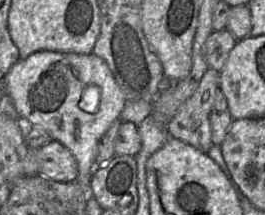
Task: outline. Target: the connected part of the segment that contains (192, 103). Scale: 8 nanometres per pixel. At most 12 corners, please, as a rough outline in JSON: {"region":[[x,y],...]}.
{"region":[[219,72],[198,88],[166,125],[169,137],[201,152],[212,147],[209,115]]}

